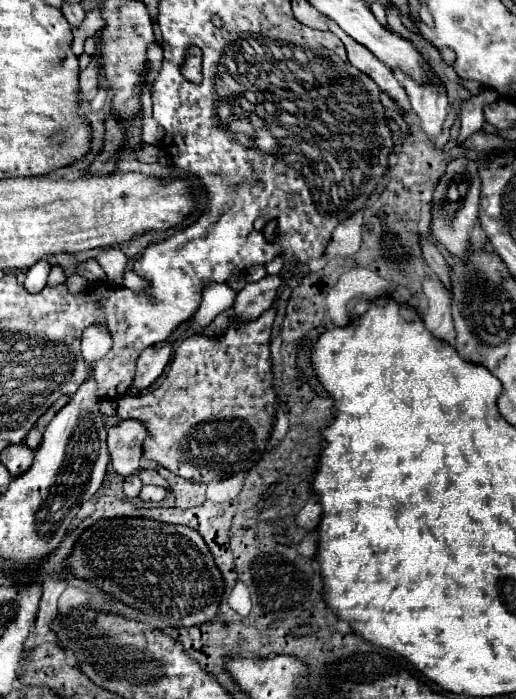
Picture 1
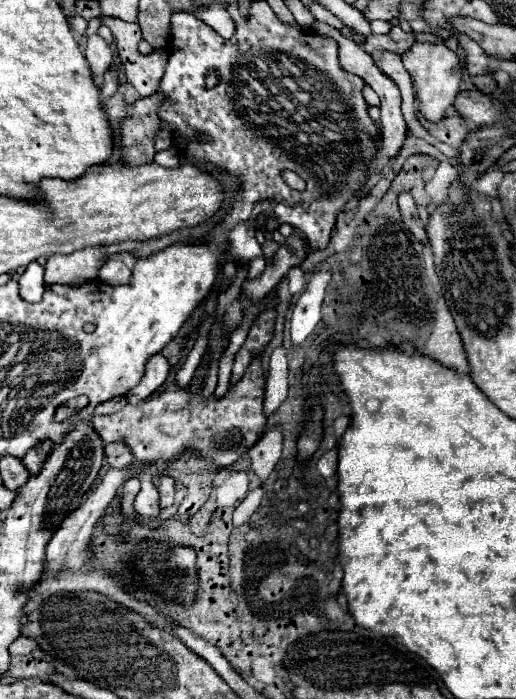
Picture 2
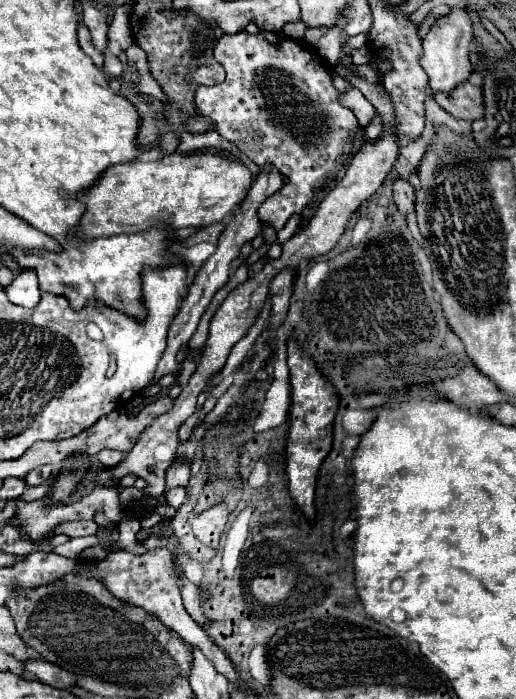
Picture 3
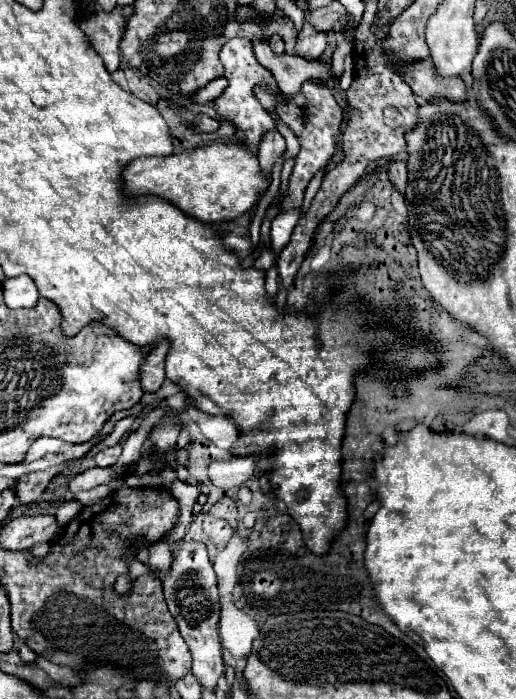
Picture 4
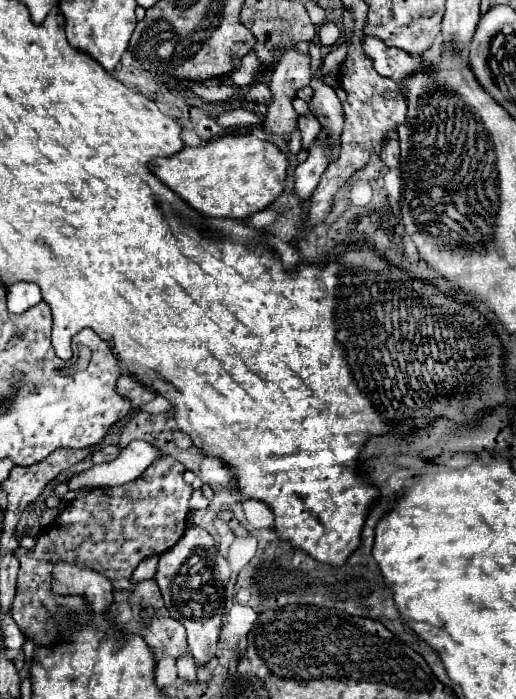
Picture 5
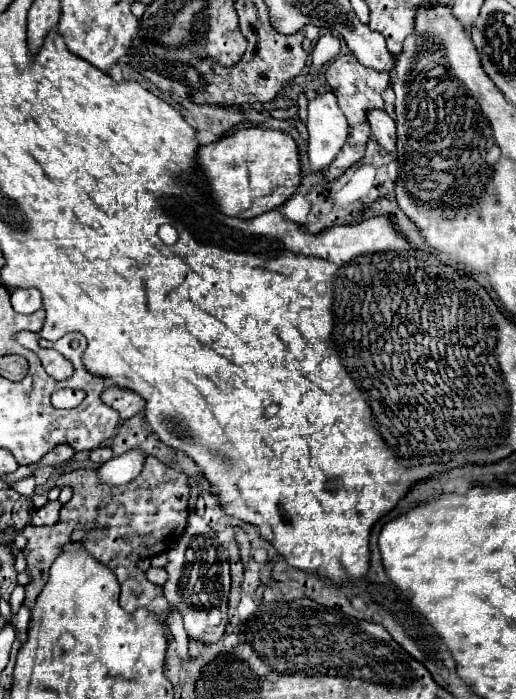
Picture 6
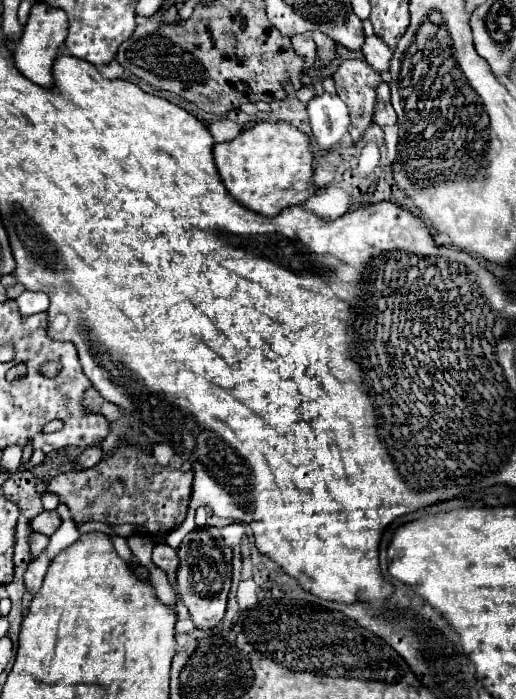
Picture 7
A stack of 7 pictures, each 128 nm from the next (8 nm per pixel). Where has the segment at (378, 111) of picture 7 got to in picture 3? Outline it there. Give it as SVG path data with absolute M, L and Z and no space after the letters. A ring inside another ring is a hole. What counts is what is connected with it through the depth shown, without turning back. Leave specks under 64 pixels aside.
M396 180L394 182L394 202L400 210L400 214L408 216L414 212L414 188L410 182L404 182L404 180Z

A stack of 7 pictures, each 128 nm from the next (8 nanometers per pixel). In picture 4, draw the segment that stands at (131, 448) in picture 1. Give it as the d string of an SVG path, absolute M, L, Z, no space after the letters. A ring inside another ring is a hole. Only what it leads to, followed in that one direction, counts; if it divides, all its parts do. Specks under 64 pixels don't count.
M106 448L106 450L102 450L100 454L96 454L96 464L98 466L112 466L112 464L116 464L116 460L118 460L118 454L120 450L118 448Z

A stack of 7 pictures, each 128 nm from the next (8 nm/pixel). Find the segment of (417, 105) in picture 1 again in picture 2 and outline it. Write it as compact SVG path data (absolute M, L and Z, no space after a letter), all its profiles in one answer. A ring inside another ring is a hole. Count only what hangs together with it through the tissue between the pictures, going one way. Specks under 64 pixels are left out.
M416 42L408 52L402 54L402 62L416 90L418 110L424 114L428 122L440 122L444 118L444 112L454 104L454 98L460 92L462 72L458 68L458 56L452 50L448 50L444 42Z

